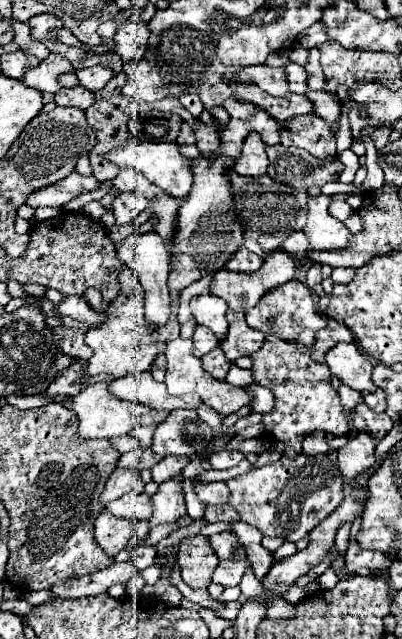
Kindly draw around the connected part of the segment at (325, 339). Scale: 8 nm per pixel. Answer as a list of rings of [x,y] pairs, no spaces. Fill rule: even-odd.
[[[329,319],[327,327],[317,331],[317,339],[311,347],[311,359],[317,363],[325,363],[325,353],[341,341],[353,341],[351,331],[345,325],[337,323],[335,319]]]

